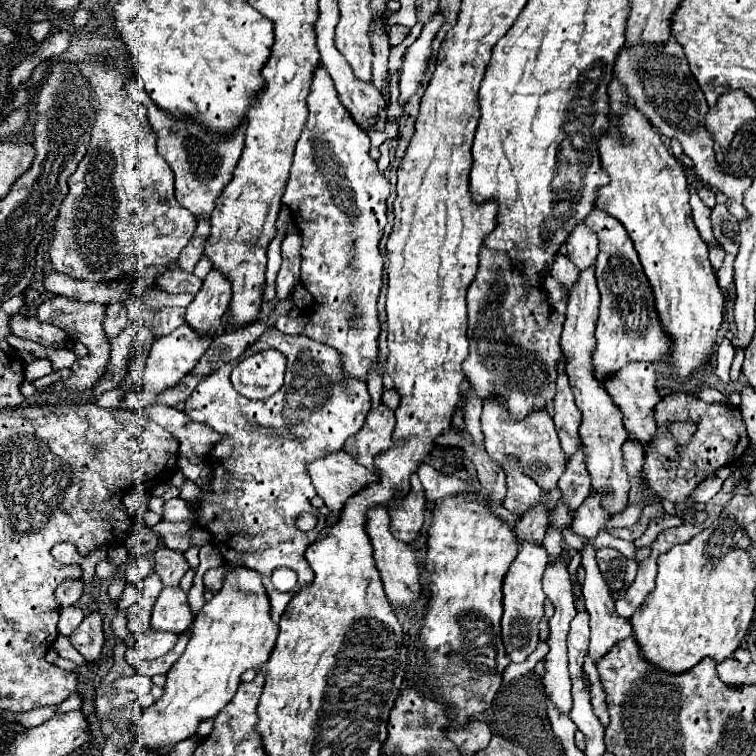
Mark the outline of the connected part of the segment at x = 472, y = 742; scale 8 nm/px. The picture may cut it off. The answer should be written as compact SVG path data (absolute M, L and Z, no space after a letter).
M470 719L466 725L452 723L446 735L450 737L450 741L456 743L460 753L464 755L474 755L476 751L488 747L492 739L490 727L484 721L474 721L474 719Z

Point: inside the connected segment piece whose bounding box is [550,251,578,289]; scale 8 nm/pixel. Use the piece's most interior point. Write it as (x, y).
(561, 269)

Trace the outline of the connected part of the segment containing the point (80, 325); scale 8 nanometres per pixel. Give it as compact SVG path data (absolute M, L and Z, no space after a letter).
M50 295L38 309L36 309L36 317L42 321L42 323L50 323L50 325L58 325L62 331L68 333L68 337L72 341L78 341L82 343L88 354L77 360L70 368L74 372L70 377L63 379L52 385L54 391L60 391L64 393L64 385L68 389L86 389L86 387L92 387L104 373L106 373L106 365L110 361L110 343L108 343L108 337L104 333L104 313L106 313L106 305L102 303L86 303L86 301L76 301L76 299L70 299L70 297L62 297L62 295Z

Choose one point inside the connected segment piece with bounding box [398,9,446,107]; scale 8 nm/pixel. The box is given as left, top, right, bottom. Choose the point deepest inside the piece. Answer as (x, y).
(415, 62)

